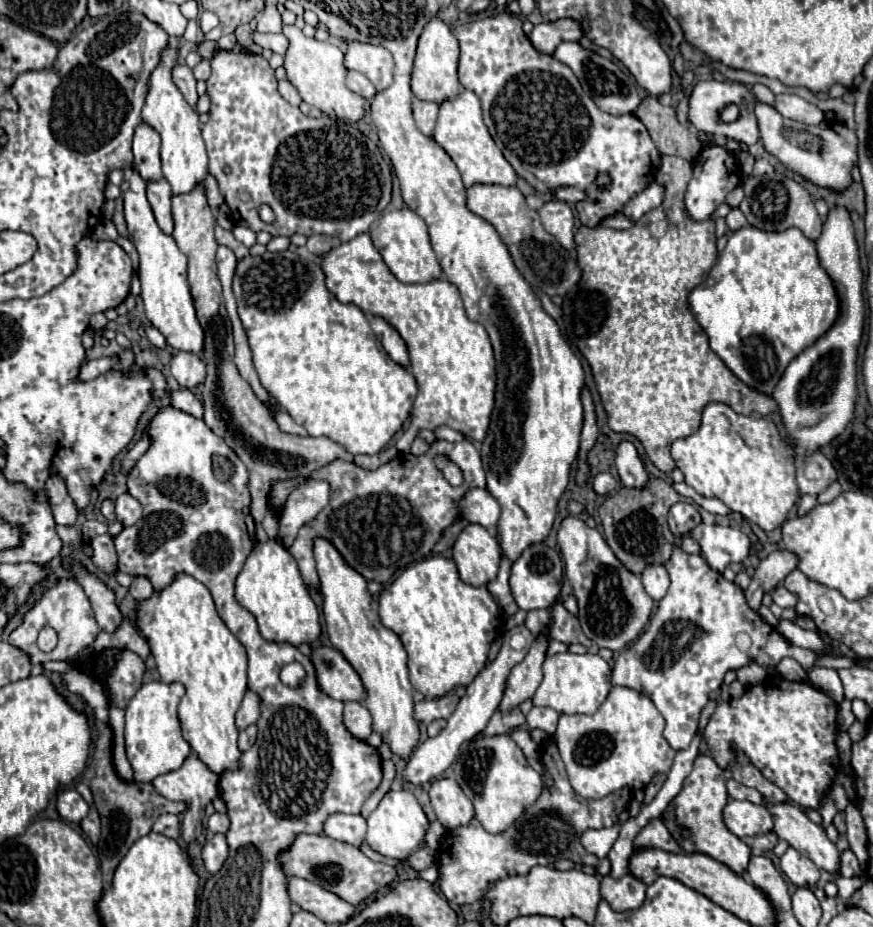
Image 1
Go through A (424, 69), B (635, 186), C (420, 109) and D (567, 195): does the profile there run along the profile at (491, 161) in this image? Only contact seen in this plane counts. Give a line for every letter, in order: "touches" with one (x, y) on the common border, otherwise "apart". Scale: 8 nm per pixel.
A: touches (451, 98)
B: touches (490, 133)
C: touches (436, 119)
D: apart

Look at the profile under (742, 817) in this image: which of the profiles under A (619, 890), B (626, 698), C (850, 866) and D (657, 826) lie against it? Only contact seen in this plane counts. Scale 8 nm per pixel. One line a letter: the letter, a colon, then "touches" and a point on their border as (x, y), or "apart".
A: apart
B: apart
C: apart
D: apart

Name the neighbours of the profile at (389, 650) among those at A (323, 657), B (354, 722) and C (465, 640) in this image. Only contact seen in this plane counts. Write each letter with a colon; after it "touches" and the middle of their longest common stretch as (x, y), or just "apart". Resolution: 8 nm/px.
A: touches (352, 668)
B: touches (369, 713)
C: touches (400, 640)

